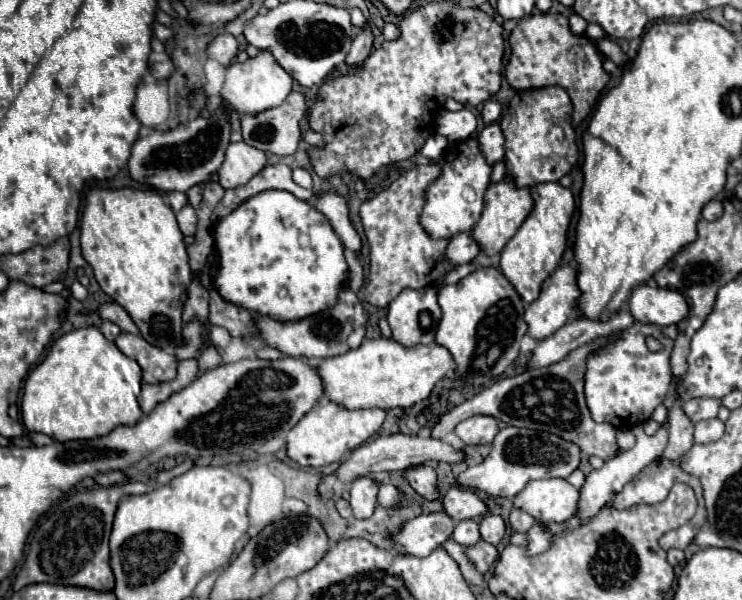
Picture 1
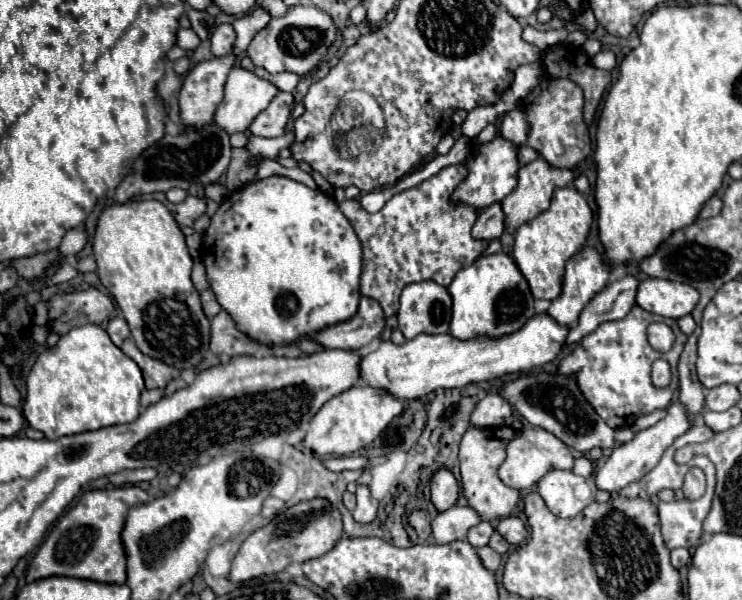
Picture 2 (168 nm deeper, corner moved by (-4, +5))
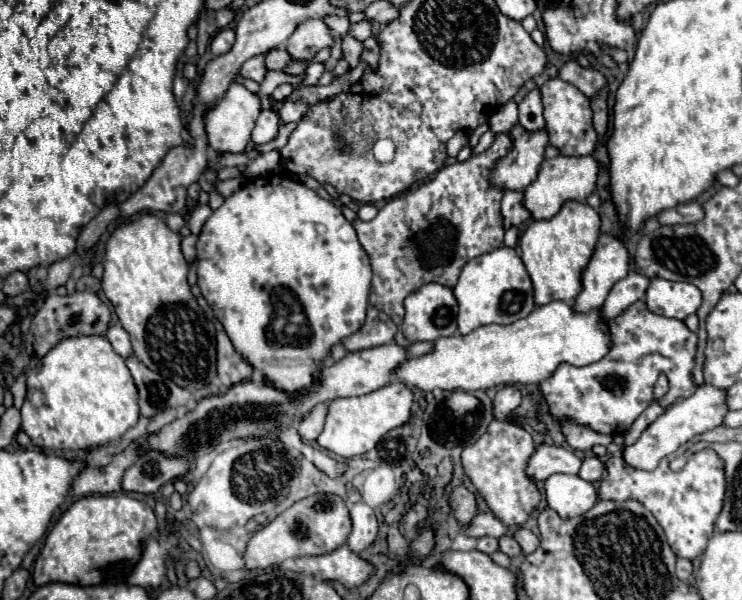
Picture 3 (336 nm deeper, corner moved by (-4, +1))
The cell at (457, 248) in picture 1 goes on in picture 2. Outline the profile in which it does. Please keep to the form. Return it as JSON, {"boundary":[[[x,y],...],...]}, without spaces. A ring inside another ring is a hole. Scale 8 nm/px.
{"boundary":[[[492,204],[486,210],[482,210],[478,214],[476,224],[472,226],[472,238],[476,240],[494,240],[500,238],[500,234],[504,232],[504,214],[500,204]]]}

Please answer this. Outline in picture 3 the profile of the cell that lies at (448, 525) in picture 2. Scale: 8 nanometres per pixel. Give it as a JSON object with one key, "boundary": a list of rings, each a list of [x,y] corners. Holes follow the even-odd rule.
{"boundary":[[[488,512],[488,514],[476,516],[476,520],[472,520],[472,524],[466,528],[466,534],[474,538],[480,538],[480,536],[502,538],[504,534],[508,534],[508,524],[504,524],[492,512]]]}

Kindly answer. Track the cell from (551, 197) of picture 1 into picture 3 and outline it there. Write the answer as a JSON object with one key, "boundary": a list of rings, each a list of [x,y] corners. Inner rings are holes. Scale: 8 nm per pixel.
{"boundary":[[[568,202],[550,220],[532,222],[520,236],[522,262],[534,284],[538,306],[552,300],[574,300],[582,290],[582,272],[588,266],[600,236],[600,216],[586,202]]]}

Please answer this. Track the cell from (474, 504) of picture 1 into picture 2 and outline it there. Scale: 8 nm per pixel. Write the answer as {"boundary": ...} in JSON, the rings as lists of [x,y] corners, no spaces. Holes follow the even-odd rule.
{"boundary":[[[508,426],[504,428],[470,428],[460,442],[460,476],[462,476],[462,494],[468,500],[468,506],[478,512],[478,516],[486,522],[500,520],[508,516],[518,504],[518,490],[508,488],[498,478],[498,466],[504,462],[506,444],[516,436],[516,432]]]}

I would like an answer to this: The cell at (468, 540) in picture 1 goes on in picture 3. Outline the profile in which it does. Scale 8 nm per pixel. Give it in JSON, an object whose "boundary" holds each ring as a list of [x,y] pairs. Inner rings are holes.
{"boundary":[[[484,536],[484,538],[478,538],[478,546],[476,546],[480,552],[484,554],[492,554],[498,550],[498,540],[496,538],[490,538],[490,536]]]}

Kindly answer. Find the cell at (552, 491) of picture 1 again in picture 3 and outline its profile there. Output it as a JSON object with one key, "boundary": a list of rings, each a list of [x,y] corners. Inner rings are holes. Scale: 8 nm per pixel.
{"boundary":[[[554,474],[546,480],[548,508],[556,510],[562,518],[574,518],[588,512],[596,502],[596,488],[580,476]]]}

